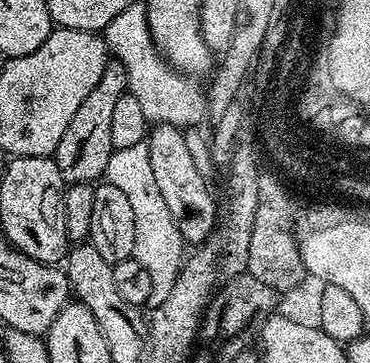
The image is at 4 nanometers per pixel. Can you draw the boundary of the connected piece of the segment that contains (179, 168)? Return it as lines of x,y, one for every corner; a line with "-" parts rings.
159,123
148,132
147,142
155,185
159,185
159,193
163,193
163,201
167,201
167,209
182,239
189,245
201,244
216,224
217,201
214,192
209,192
210,184
195,169
194,158
187,149
185,131
170,123

